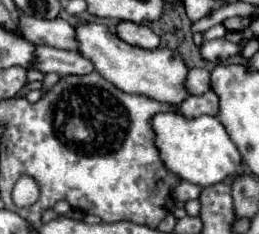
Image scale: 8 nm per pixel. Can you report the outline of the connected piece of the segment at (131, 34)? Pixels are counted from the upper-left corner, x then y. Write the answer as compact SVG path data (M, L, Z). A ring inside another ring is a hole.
M122 21L118 25L118 37L130 45L142 47L142 49L156 49L160 47L160 37L146 25L138 25L138 23L128 23Z

